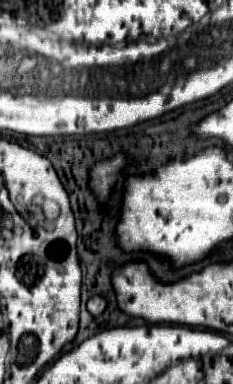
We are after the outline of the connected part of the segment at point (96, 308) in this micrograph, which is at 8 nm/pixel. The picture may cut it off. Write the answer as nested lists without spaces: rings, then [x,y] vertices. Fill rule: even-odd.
[[[94,294],[87,302],[87,309],[94,317],[99,316],[106,309],[105,298],[99,294]]]

